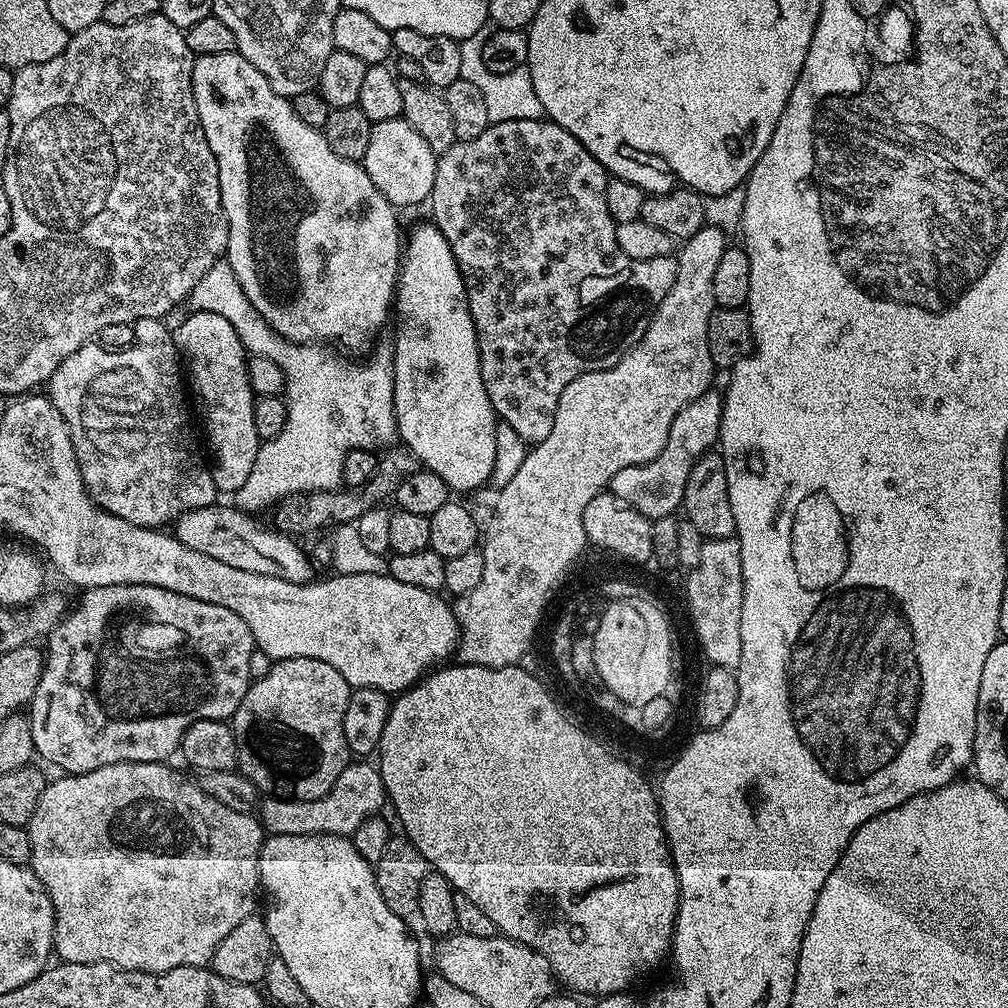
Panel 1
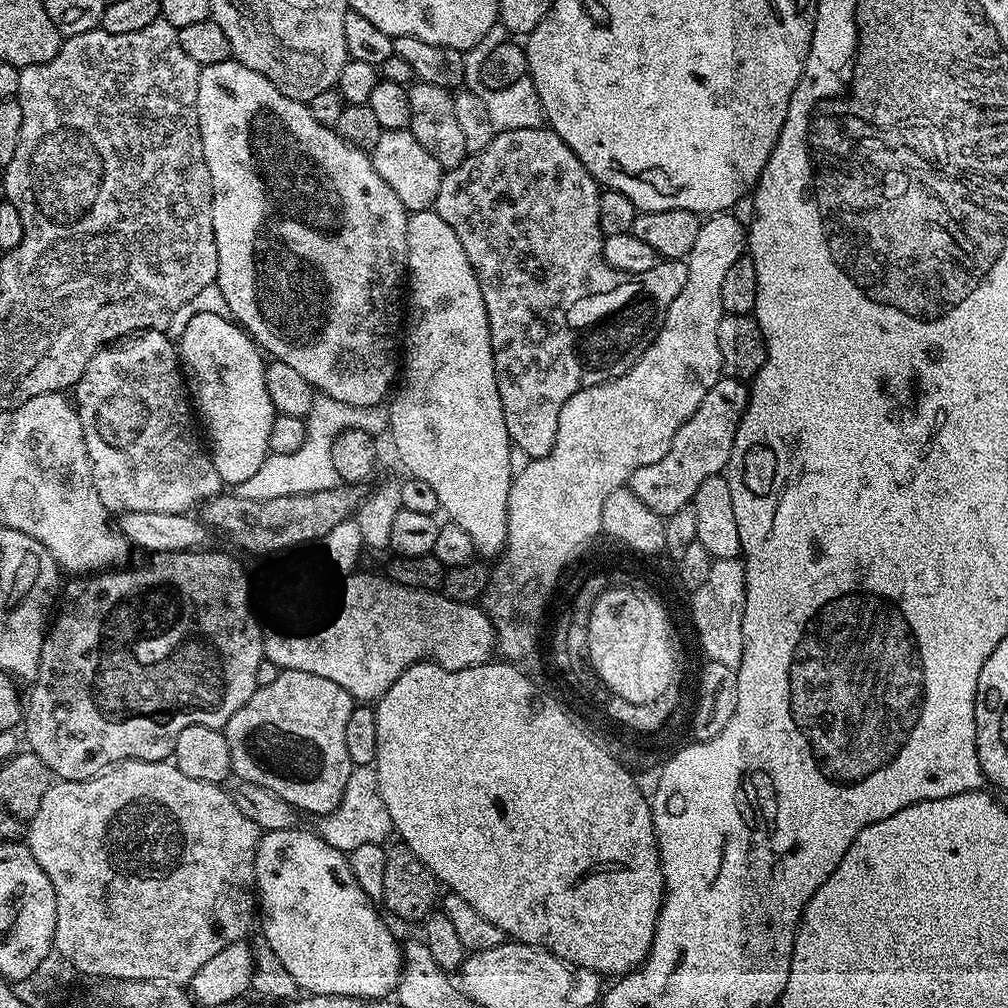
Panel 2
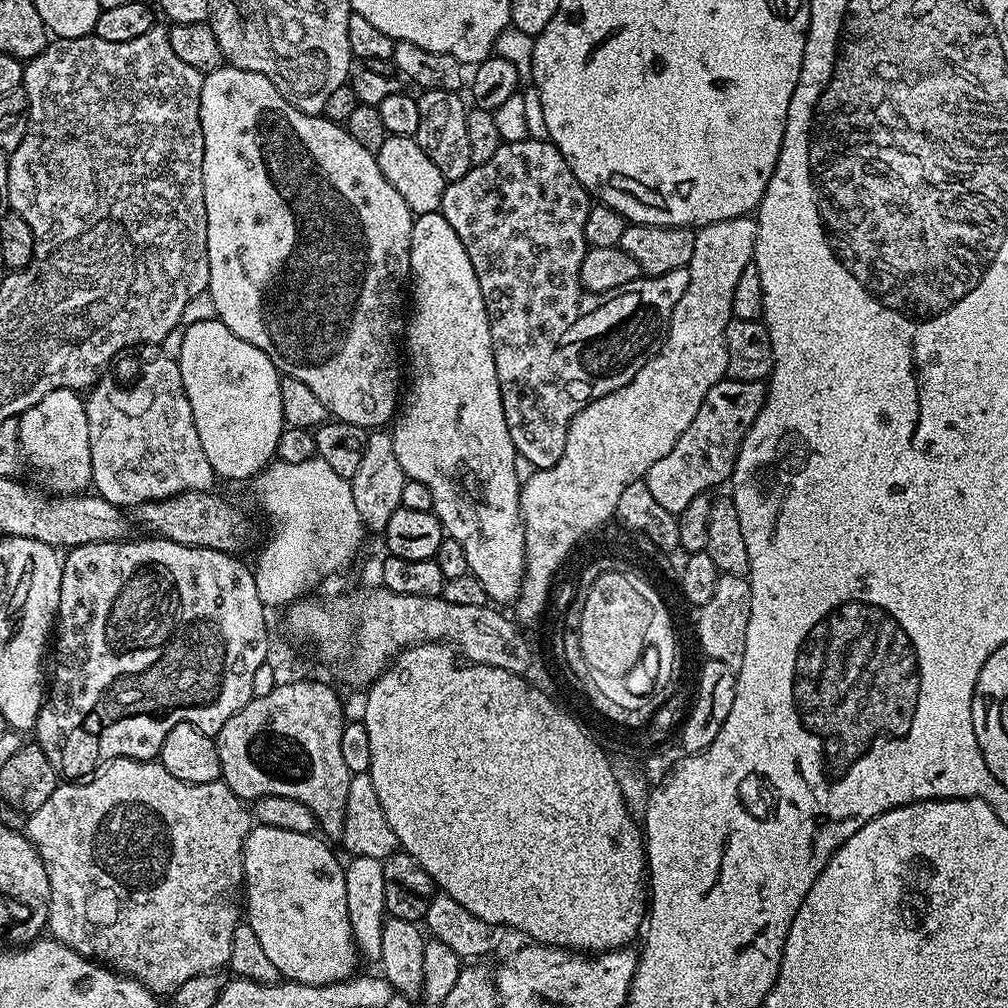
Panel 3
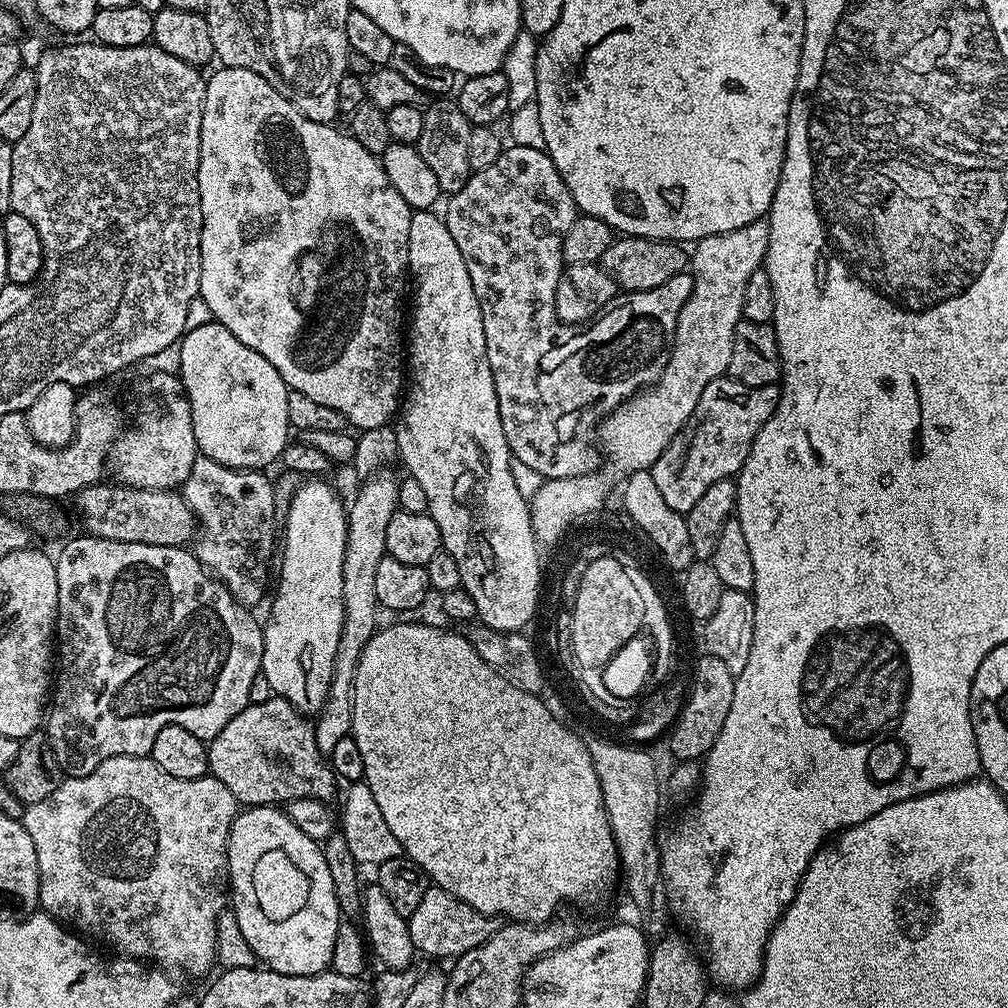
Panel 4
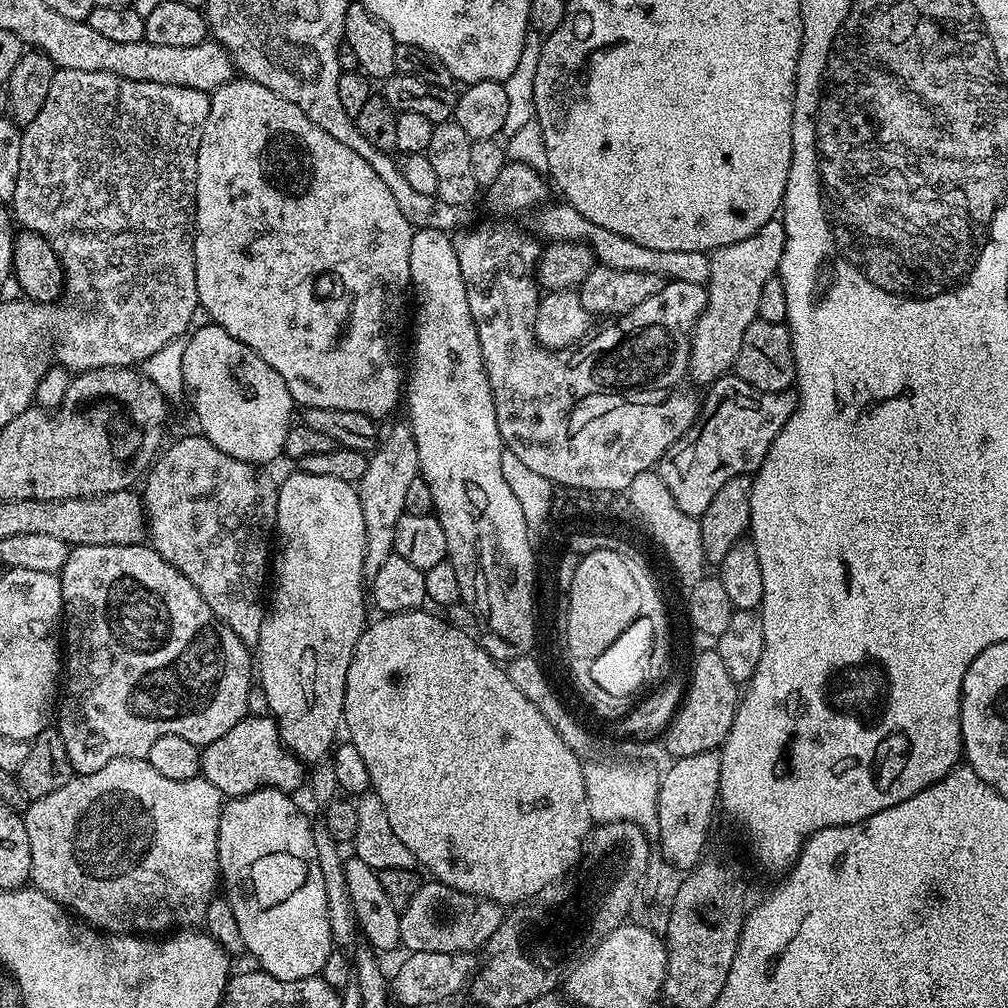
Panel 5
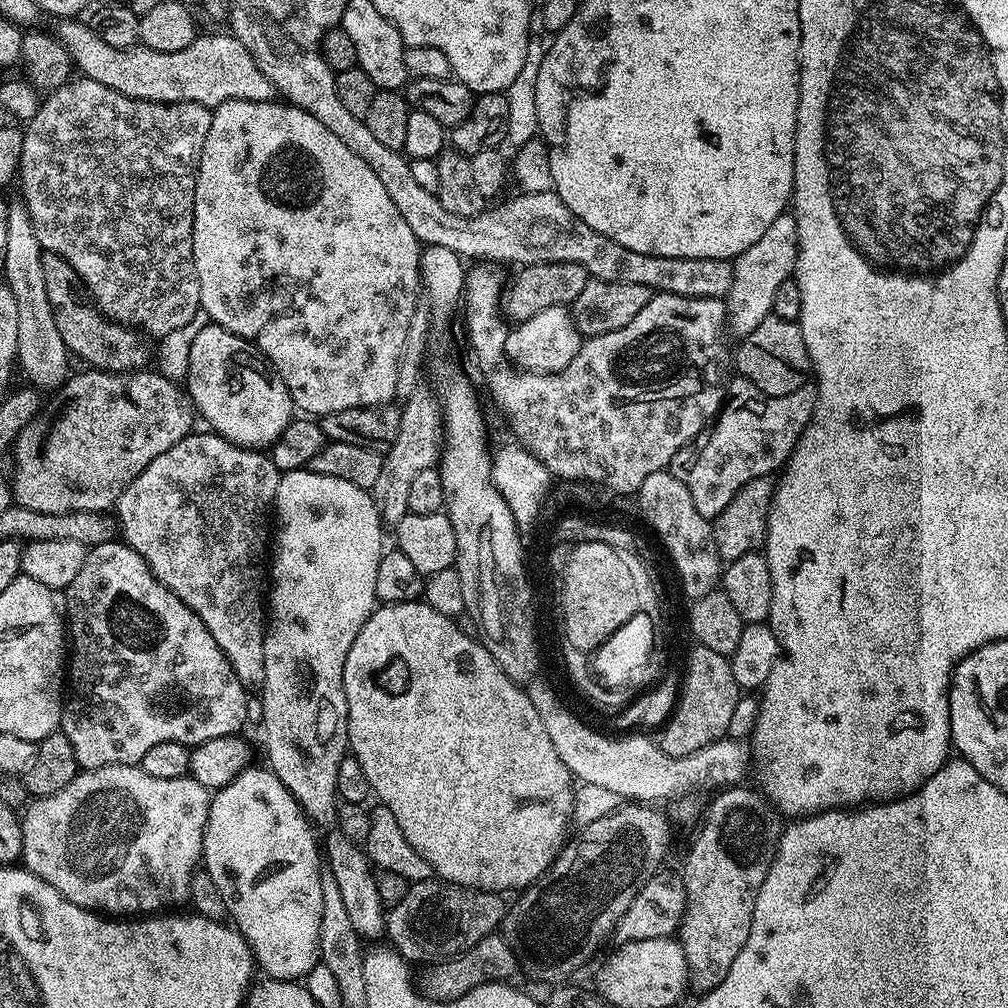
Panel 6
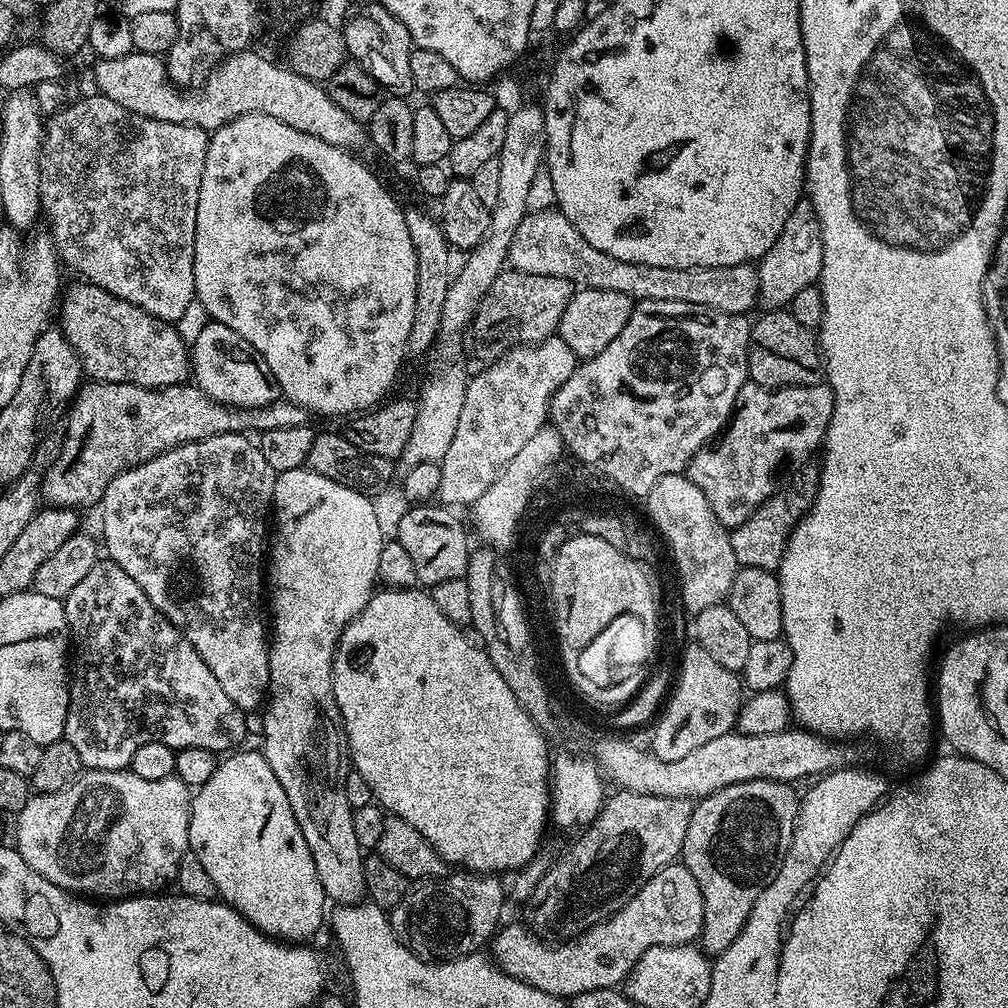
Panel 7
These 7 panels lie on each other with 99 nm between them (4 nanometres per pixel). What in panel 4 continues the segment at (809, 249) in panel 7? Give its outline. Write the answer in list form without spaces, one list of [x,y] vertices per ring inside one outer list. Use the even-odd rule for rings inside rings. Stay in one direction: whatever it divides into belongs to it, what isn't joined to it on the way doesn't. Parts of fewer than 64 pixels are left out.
[[[767,219],[755,220],[750,222],[750,226],[742,226],[738,230],[730,230],[726,234],[718,234],[717,236],[711,236],[710,238],[702,238],[695,241],[693,251],[690,256],[690,271],[692,274],[692,281],[694,282],[694,290],[690,294],[690,298],[686,302],[686,306],[682,306],[682,310],[678,314],[678,326],[676,327],[676,337],[672,343],[672,357],[668,359],[668,364],[662,370],[662,374],[658,377],[655,384],[648,385],[647,388],[639,391],[636,395],[631,396],[629,400],[624,401],[620,407],[614,411],[607,413],[603,417],[602,423],[598,428],[598,436],[600,432],[600,444],[604,447],[604,452],[608,455],[608,472],[611,475],[616,474],[628,474],[632,472],[643,472],[651,469],[652,464],[662,453],[666,450],[666,446],[672,441],[678,433],[683,430],[684,424],[694,414],[694,406],[698,406],[698,398],[702,398],[702,390],[706,390],[706,386],[710,386],[710,382],[714,382],[719,376],[725,375],[728,370],[728,363],[730,362],[730,350],[734,350],[734,330],[739,326],[743,317],[744,311],[742,310],[742,302],[746,298],[746,286],[750,282],[750,278],[755,272],[761,271],[764,263],[764,255],[768,249],[768,243],[770,242],[770,230],[768,229]]]

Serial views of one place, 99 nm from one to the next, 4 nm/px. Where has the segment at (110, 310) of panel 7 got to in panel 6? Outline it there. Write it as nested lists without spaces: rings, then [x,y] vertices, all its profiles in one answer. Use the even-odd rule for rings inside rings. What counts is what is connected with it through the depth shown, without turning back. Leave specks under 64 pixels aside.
[[[44,252],[42,260],[42,278],[46,278],[46,298],[50,298],[50,306],[54,310],[54,322],[58,322],[58,334],[62,334],[62,342],[73,357],[85,360],[87,367],[101,372],[135,372],[149,367],[149,341],[137,329],[126,325],[109,322],[104,313],[96,307],[96,301],[88,293],[88,288],[80,281],[80,275],[58,254]]]

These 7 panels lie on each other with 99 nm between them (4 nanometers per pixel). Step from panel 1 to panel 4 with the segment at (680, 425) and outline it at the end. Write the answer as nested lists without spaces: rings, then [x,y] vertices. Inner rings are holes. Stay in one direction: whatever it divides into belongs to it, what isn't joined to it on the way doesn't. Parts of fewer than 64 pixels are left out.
[[[727,375],[719,376],[717,380],[710,382],[710,386],[706,386],[706,390],[702,390],[702,398],[698,398],[698,406],[694,406],[694,414],[686,421],[683,430],[668,443],[664,453],[653,462],[650,469],[654,482],[658,486],[658,491],[662,493],[662,499],[670,505],[670,510],[674,510],[681,514],[688,513],[694,506],[694,502],[698,502],[698,498],[702,498],[702,494],[706,494],[707,488],[709,488],[709,486],[714,486],[714,482],[731,480],[735,477],[750,454],[750,446],[754,442],[758,430],[762,430],[762,426],[766,426],[766,422],[774,414],[774,410],[780,401],[780,393],[781,389],[777,387],[776,384],[771,384],[770,386],[746,386],[742,382],[729,378]]]

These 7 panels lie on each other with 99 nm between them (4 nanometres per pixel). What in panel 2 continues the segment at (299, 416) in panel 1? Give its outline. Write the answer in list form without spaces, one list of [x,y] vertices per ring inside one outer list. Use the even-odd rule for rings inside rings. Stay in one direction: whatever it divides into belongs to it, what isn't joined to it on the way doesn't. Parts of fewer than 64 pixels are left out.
[[[320,394],[313,399],[306,423],[308,433],[302,446],[298,446],[294,454],[268,455],[252,477],[246,478],[246,482],[235,485],[235,495],[251,500],[265,500],[335,488],[338,481],[334,470],[332,443],[335,442],[337,434],[346,431],[347,428],[361,428],[373,434],[380,434],[380,431],[383,433],[388,427],[388,413],[380,406],[355,408],[346,402],[338,402],[334,398]]]

